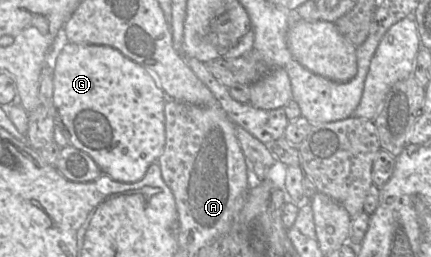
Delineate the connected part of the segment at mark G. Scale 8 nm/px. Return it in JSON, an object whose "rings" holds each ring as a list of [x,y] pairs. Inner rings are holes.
{"rings":[[[68,42],[55,60],[53,106],[55,126],[67,132],[69,145],[87,153],[103,174],[123,183],[141,180],[165,146],[164,106],[167,101],[156,75],[107,45]]]}

